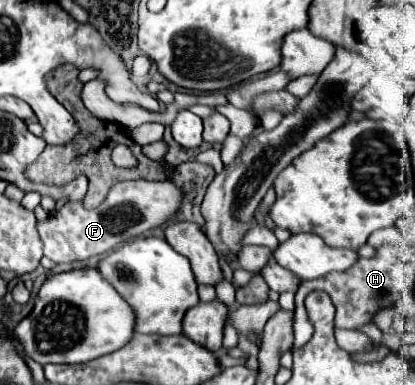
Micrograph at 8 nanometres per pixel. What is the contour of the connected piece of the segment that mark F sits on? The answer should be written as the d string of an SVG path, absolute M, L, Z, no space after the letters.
M119 181L115 183L105 201L93 209L87 209L83 201L65 203L63 215L55 211L45 221L37 221L37 233L43 243L43 255L55 263L83 261L111 251L119 243L145 233L151 227L167 223L181 205L181 191L171 181Z

